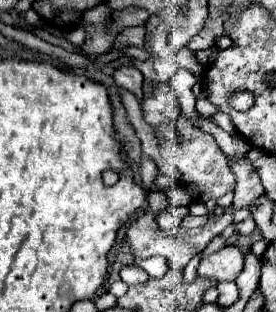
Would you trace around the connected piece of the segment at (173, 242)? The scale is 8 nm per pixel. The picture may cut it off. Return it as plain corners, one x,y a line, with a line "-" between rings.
150,192
150,198
148,198
148,212
128,228
128,244
130,244
130,248
132,248
132,254
138,256
138,258
150,258
150,256
156,256
156,254
164,256
164,258
168,260
168,266
170,266
172,270
184,270
184,266
190,262
190,258
192,258
194,254
202,252
202,250
206,248
206,244
208,244
216,234
222,234
222,230
232,224
234,212
236,212
236,206
230,204
228,208
224,208
224,212
222,212
220,216
216,216
216,214
210,216
208,222
206,222
204,226
200,226
200,228
192,228
192,230
184,230
184,228
160,230
160,228
156,228
154,218
165,210
167,205
168,201
164,192

